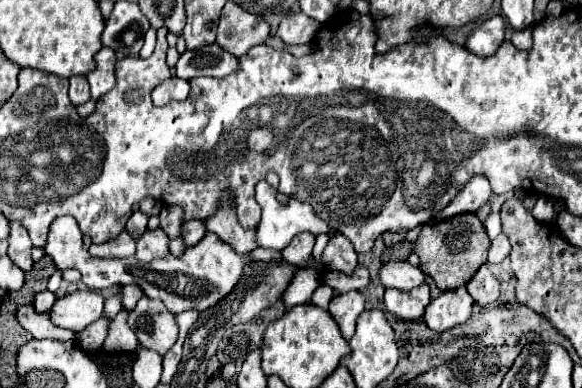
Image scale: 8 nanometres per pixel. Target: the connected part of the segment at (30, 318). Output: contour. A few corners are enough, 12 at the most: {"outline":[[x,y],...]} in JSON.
{"outline":[[17,307],[17,319],[35,339],[75,341],[69,329],[55,327],[49,313]]}

